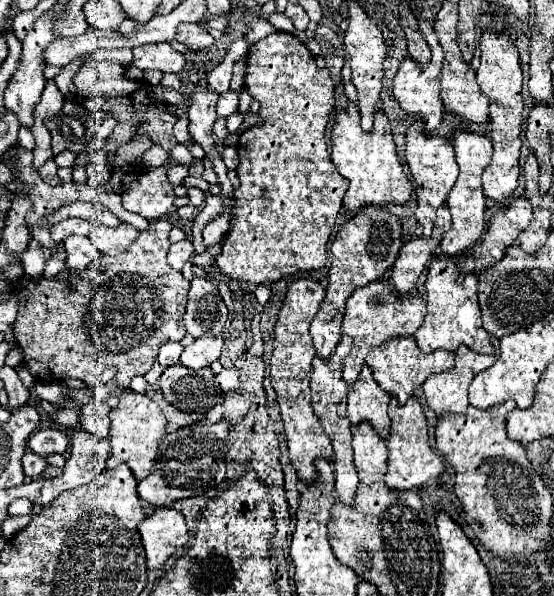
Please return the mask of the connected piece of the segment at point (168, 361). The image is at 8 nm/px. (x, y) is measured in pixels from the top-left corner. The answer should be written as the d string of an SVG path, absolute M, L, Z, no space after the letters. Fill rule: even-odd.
M166 343L166 345L162 345L162 349L160 349L160 353L158 353L158 363L160 363L162 367L176 365L180 353L182 353L182 345L180 345L180 343Z

